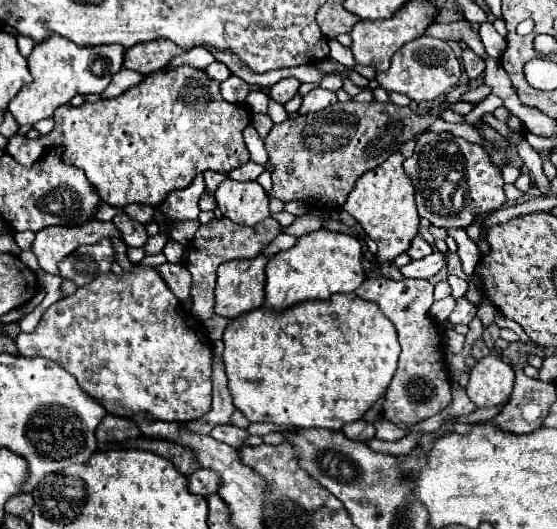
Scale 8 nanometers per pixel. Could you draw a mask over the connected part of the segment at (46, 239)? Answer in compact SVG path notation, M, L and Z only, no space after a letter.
M90 221L82 227L46 227L36 235L32 253L38 257L38 265L46 273L58 275L58 263L74 249L106 237L122 239L120 231L112 221Z

